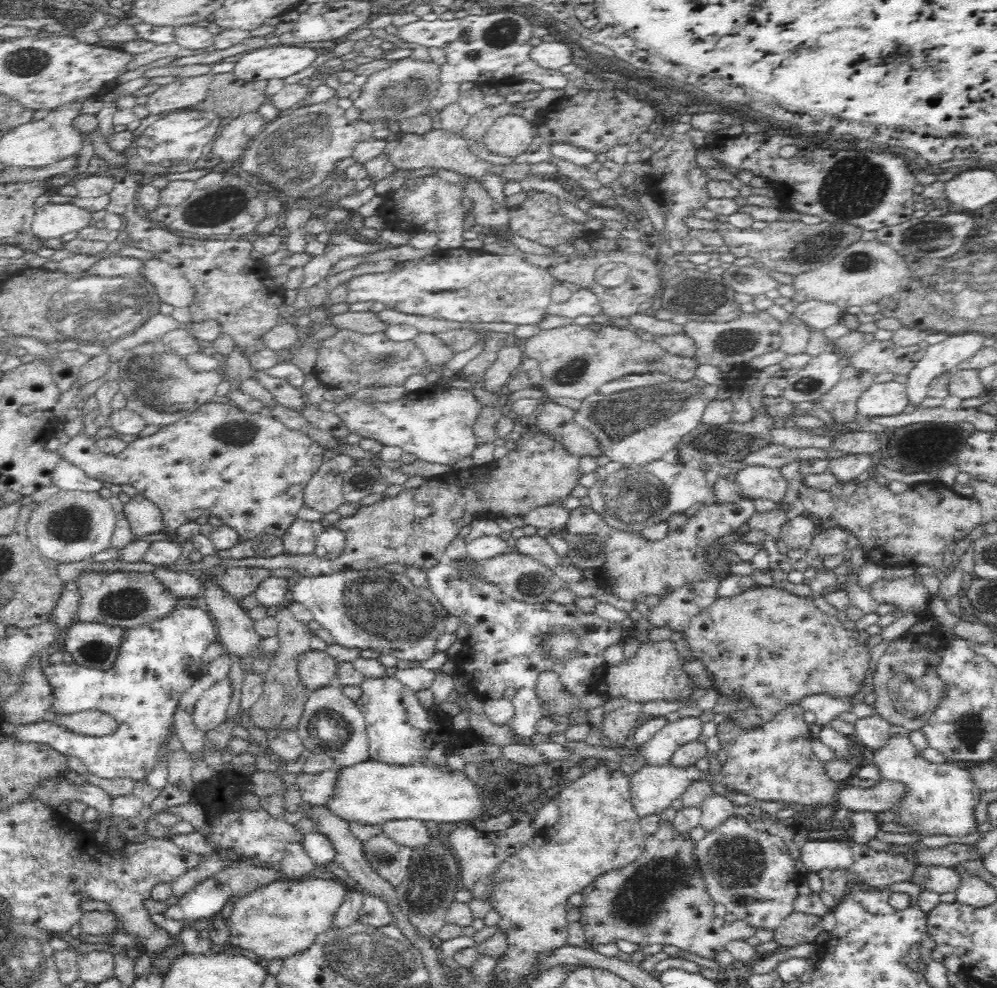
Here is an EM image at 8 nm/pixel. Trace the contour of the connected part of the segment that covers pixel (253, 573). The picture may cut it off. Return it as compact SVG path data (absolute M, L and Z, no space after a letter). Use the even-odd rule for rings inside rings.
M228 567L226 570L222 571L220 574L216 574L212 578L214 583L219 586L224 592L231 594L237 601L240 598L252 594L258 585L266 580L270 576L270 570L267 568L258 567Z

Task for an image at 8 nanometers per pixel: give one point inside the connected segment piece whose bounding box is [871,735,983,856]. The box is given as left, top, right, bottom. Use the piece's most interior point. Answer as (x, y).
(940, 802)

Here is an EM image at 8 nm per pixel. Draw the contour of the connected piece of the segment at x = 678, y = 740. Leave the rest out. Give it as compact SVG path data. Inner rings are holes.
M680 718L676 722L667 723L646 744L637 747L628 744L624 748L617 747L615 751L622 757L634 752L634 755L644 757L646 765L668 765L674 752L680 746L703 737L701 724L699 718Z

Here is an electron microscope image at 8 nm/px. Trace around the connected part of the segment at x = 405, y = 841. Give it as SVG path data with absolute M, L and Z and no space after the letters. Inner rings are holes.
M406 819L384 822L380 824L382 833L399 846L412 850L424 847L430 842L430 832L421 820Z

